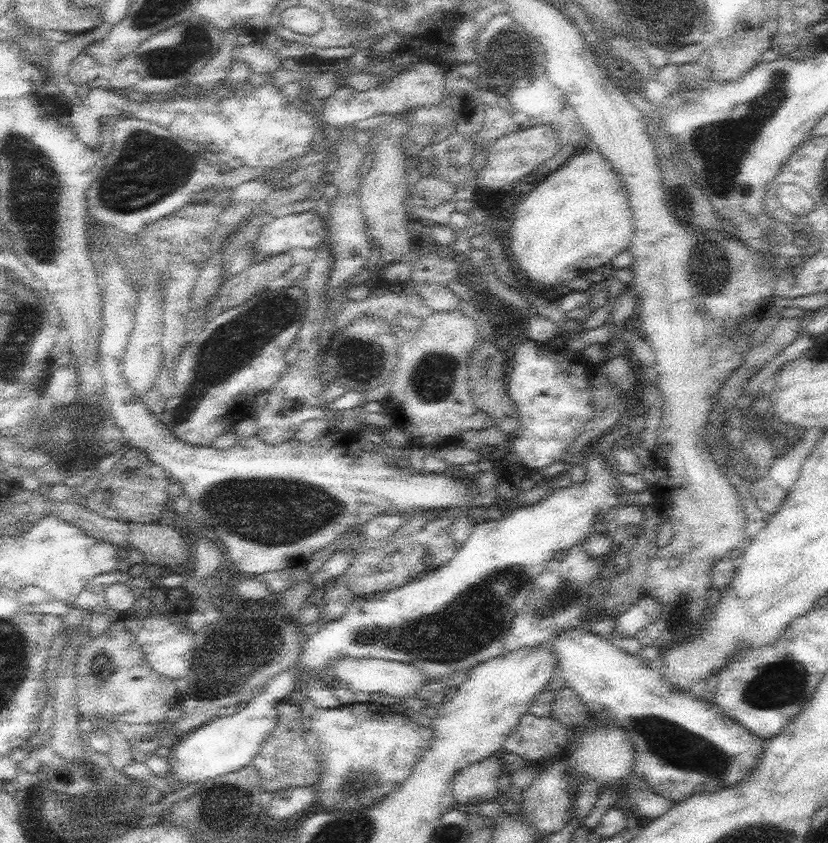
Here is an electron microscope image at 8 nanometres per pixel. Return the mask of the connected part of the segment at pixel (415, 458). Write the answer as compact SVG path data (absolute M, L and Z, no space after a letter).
M451 444L451 446L431 446L431 448L417 448L413 450L411 448L411 456L407 460L413 462L413 470L419 472L423 468L423 456L425 454L431 454L431 456L437 456L441 458L447 466L453 466L453 468L459 468L463 464L471 464L471 462L479 462L479 452L473 452L473 450L465 450L465 448L459 448L459 444Z

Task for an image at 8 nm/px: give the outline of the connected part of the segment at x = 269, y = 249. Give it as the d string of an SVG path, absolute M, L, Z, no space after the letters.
M311 210L283 218L271 218L271 222L261 226L257 240L251 242L253 258L257 254L283 254L291 252L293 248L317 250L323 244L327 232L329 230L325 230L325 222Z

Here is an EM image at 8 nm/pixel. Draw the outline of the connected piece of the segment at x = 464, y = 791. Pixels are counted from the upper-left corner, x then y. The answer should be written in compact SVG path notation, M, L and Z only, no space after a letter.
M487 756L463 768L459 774L455 774L451 782L455 804L479 806L491 802L499 794L497 780L505 772L507 772L507 760L499 760L497 756Z

